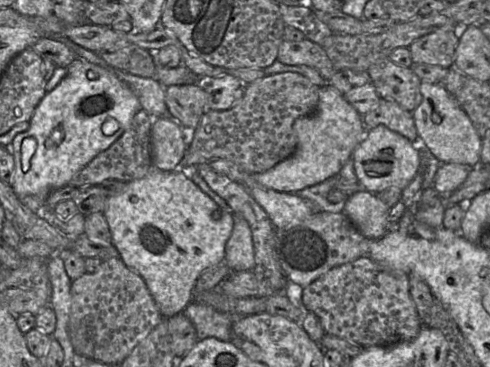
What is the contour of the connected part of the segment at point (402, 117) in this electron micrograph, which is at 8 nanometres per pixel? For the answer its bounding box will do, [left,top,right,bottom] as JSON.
[363,98,418,142]

